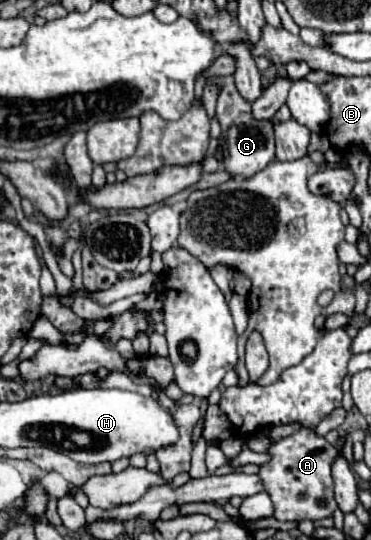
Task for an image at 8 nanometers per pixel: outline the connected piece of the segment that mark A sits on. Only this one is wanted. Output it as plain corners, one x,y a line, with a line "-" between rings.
300,428
296,434
270,444
266,454
270,454
270,460
260,466
258,476
262,478
264,490
274,502
276,520
314,522
322,518
332,518
334,510
338,508
334,500
332,478
332,464
338,456
338,450
324,436
318,436
312,428

